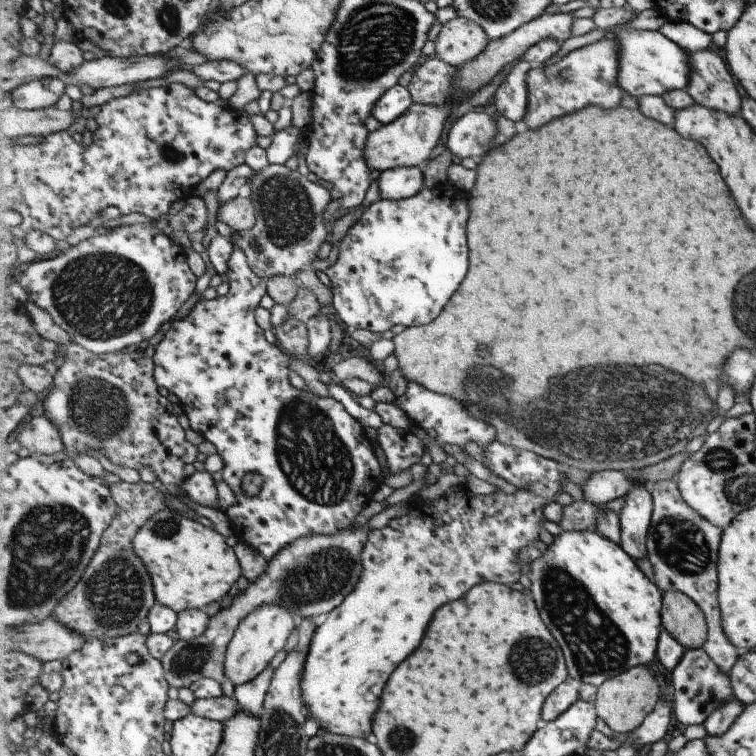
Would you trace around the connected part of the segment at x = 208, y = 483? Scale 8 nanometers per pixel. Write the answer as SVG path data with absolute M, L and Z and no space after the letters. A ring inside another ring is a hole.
M207 470L195 471L184 482L182 492L196 505L219 509L218 478Z

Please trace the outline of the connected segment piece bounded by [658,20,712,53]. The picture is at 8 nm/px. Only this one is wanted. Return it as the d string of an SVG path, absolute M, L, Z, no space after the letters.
M666 20L658 31L690 53L706 49L712 38L710 33L698 29L688 22Z

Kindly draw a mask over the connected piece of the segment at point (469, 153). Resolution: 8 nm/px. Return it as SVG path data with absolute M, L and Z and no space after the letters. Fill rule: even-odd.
M480 108L457 116L457 120L448 128L445 146L453 156L460 159L471 157L478 161L492 150L496 134L495 116L489 116Z

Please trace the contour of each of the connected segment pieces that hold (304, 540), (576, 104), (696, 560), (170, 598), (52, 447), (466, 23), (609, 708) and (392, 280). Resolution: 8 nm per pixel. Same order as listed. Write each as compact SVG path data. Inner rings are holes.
M355 525L332 535L308 534L299 537L292 545L268 560L265 572L248 587L234 596L228 607L222 608L210 618L208 629L196 639L179 639L161 659L169 684L178 690L190 687L194 682L213 679L223 684L227 696L235 698L235 686L225 674L226 652L237 627L252 612L265 605L278 603L288 608L298 621L321 620L335 610L356 589L362 576L362 554L370 537L367 525Z
M609 38L575 49L548 67L535 66L527 77L529 98L524 123L531 130L537 130L555 118L583 110L589 104L617 108L626 93L619 84L619 74L620 43Z
M675 477L657 481L651 490L654 496L654 513L652 529L648 534L648 560L653 566L655 583L663 592L681 591L688 594L704 610L705 616L709 618L709 627L708 641L703 648L723 672L730 676L741 652L725 634L720 607L718 562L724 529L715 526L689 506Z
M168 507L137 531L133 546L152 576L157 602L177 612L220 602L243 572L236 550L217 529L207 528L195 518L177 514Z
M45 414L33 417L17 431L14 442L21 452L55 456L66 448L58 426Z
M457 16L442 26L435 41L435 56L460 67L479 57L490 41L482 26L467 17Z
M636 666L623 674L607 679L597 688L596 711L614 733L623 734L638 729L661 701L663 672L648 666Z
M424 188L419 194L408 199L398 201L390 201L380 198L378 201L369 205L367 210L360 216L360 219L348 229L346 235L342 238L337 246L338 253L334 264L322 270L330 281L331 293L333 295L333 308L336 311L337 319L340 325L346 325L351 328L363 328L371 332L385 334L395 324L406 326L419 326L419 324L429 324L433 322L439 314L443 312L443 308L449 304L449 300L453 298L453 294L459 290L461 282L467 276L469 270L469 246L467 246L467 218L469 218L469 204L465 204L463 200L457 198L449 198L445 196L439 188Z

